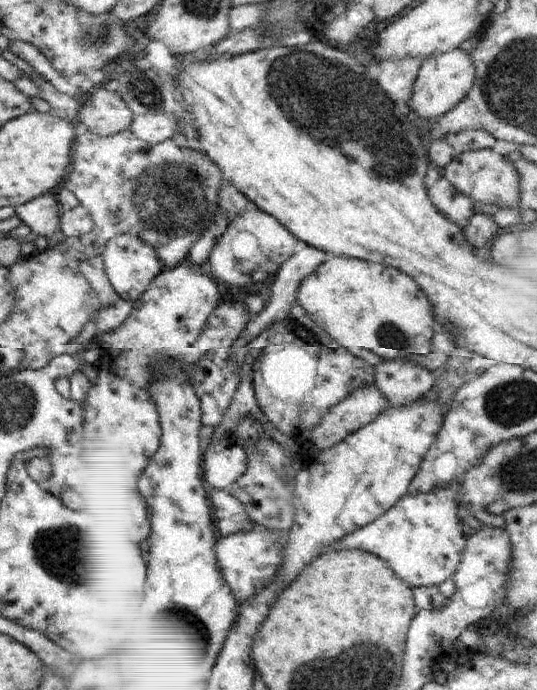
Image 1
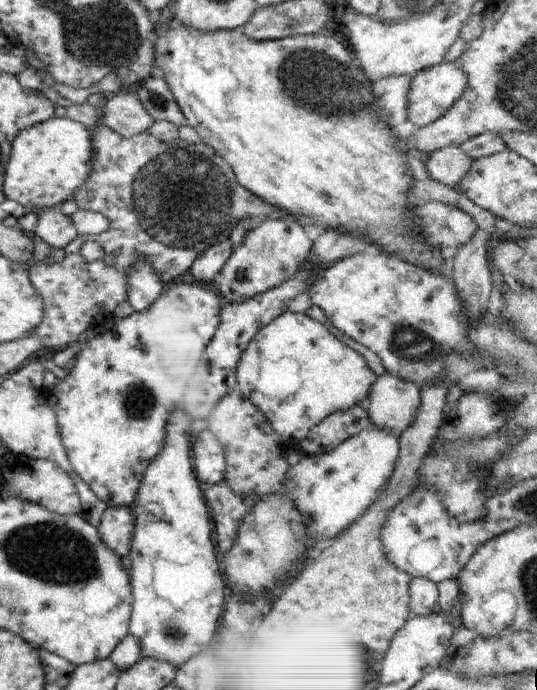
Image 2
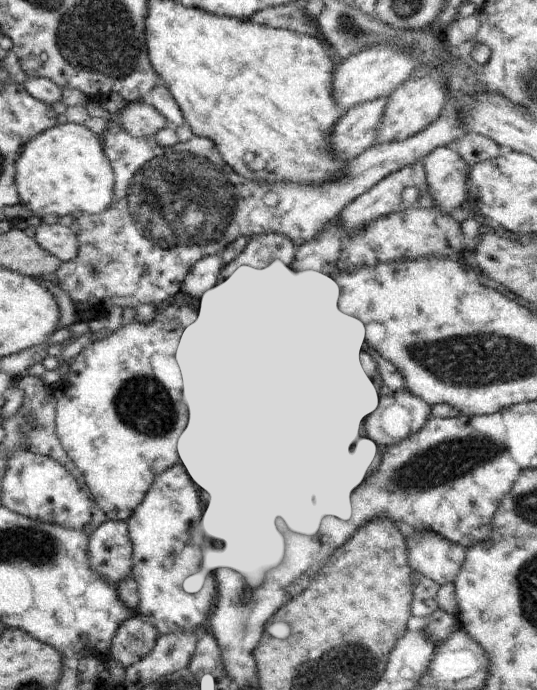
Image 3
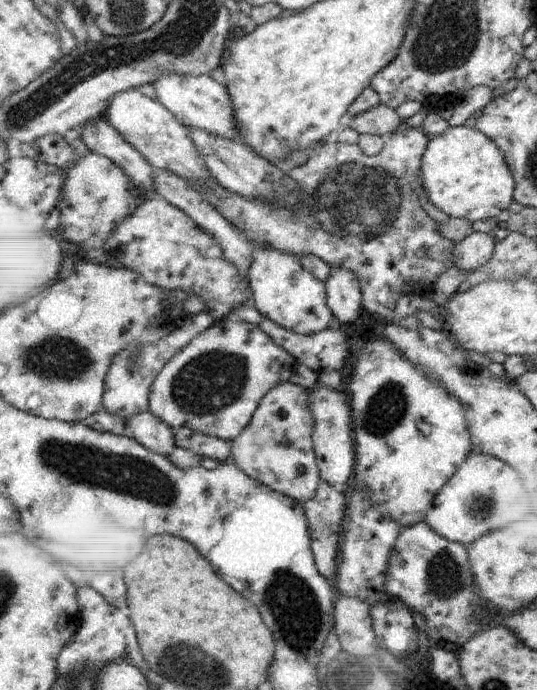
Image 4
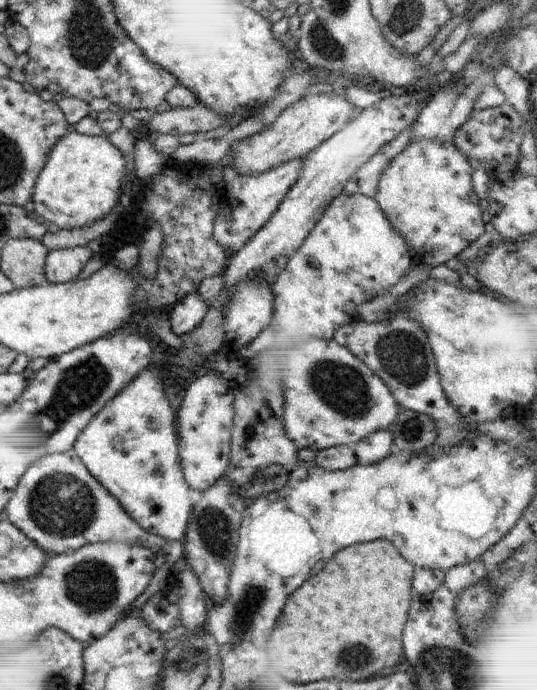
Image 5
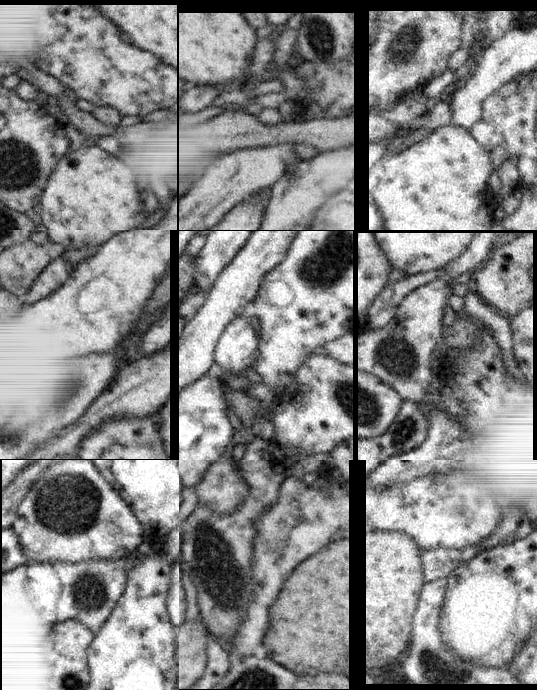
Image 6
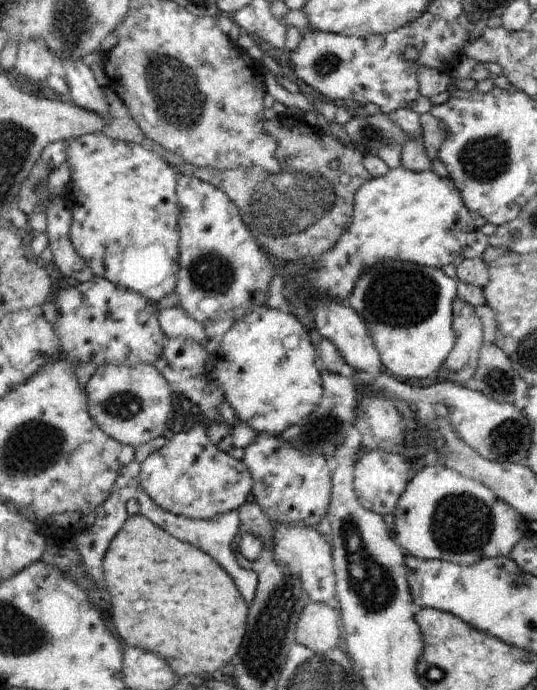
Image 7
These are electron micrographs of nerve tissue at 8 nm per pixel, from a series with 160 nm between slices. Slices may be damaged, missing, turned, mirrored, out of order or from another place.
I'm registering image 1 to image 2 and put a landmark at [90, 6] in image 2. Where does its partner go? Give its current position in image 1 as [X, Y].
[80, 6]

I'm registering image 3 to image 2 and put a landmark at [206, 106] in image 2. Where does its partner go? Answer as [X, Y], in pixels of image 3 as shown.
[206, 106]

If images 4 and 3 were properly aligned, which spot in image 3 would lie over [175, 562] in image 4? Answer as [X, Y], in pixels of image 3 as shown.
[361, 562]

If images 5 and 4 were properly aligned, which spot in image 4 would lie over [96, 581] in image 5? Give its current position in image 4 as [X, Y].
[440, 581]

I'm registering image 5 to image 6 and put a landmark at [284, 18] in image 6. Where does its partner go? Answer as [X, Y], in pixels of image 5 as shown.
[289, 6]

